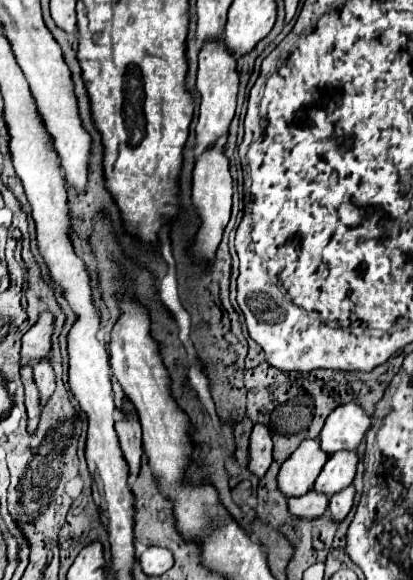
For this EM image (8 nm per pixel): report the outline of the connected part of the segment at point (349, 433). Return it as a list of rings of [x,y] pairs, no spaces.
[[[359,403],[339,405],[325,421],[319,435],[321,449],[325,453],[335,453],[341,449],[355,449],[371,427],[371,417]]]

